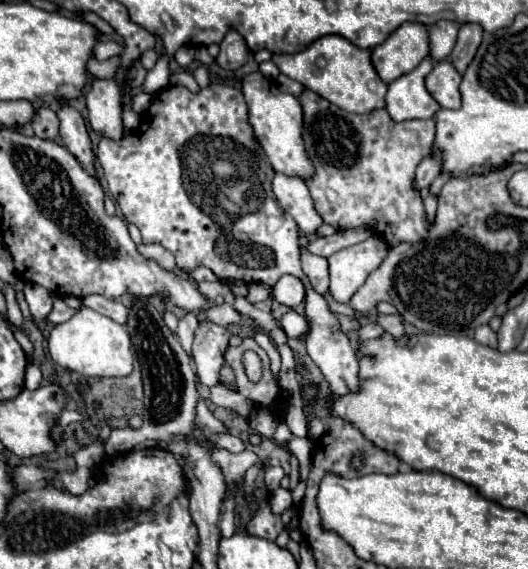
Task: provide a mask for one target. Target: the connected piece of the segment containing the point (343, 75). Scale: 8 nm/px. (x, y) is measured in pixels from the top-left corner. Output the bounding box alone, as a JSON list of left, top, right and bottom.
[272,36,388,114]

